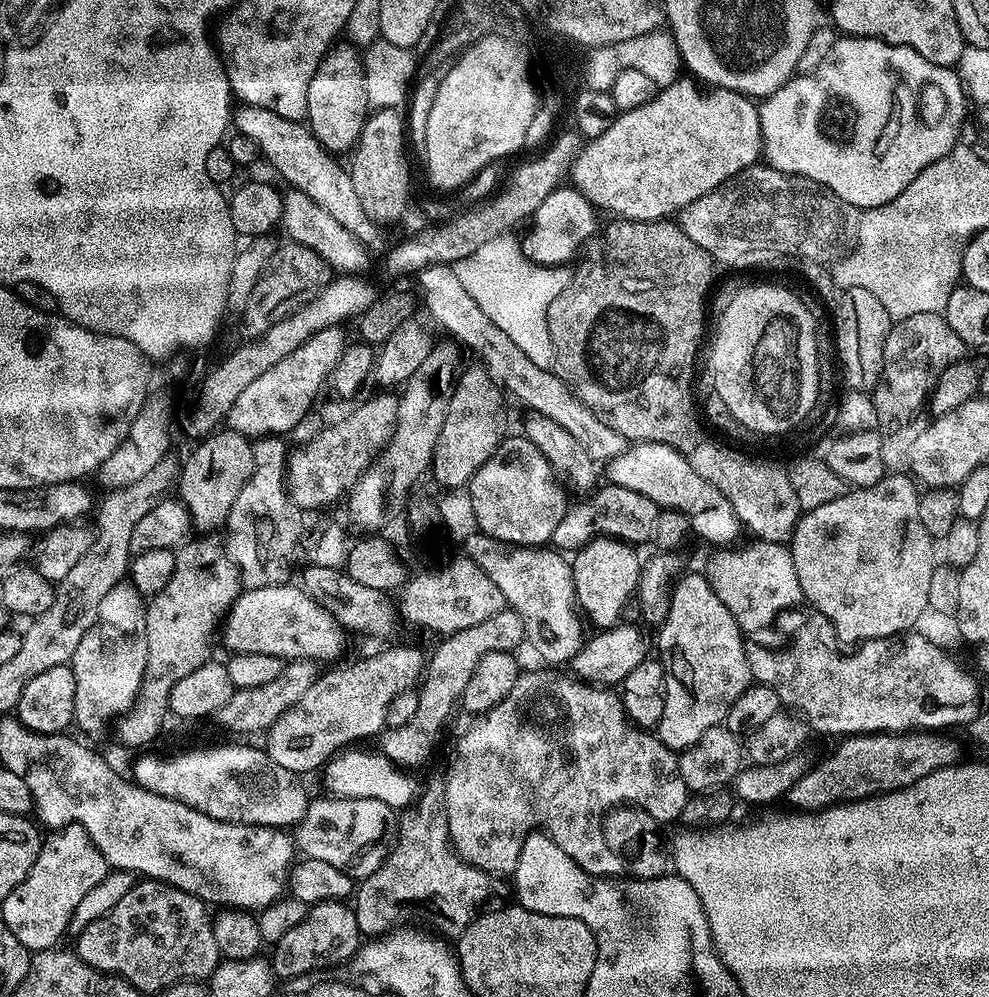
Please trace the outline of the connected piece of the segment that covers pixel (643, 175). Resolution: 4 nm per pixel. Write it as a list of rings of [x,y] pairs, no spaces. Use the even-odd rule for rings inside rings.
[[[679,78],[676,79],[672,85],[666,87],[666,94],[661,94],[657,91],[655,98],[650,102],[646,102],[646,106],[638,106],[638,110],[630,110],[629,112],[621,112],[616,117],[614,126],[610,126],[610,130],[606,130],[606,134],[602,134],[598,138],[587,141],[583,145],[583,150],[580,156],[577,158],[575,164],[572,165],[570,173],[570,180],[573,185],[581,192],[581,194],[600,210],[606,208],[608,211],[613,212],[611,215],[616,218],[623,218],[626,220],[662,220],[665,218],[675,217],[686,206],[690,206],[690,202],[694,202],[698,198],[702,198],[702,194],[710,194],[710,190],[714,190],[718,186],[722,186],[730,178],[734,178],[743,171],[744,168],[751,168],[752,163],[749,160],[734,160],[732,154],[724,152],[728,150],[726,140],[712,140],[712,138],[718,138],[718,134],[722,134],[722,124],[724,124],[724,118],[712,118],[714,116],[714,106],[708,106],[710,104],[710,98],[714,98],[714,90],[699,92],[697,81],[692,78]],[[710,148],[714,150],[716,148],[716,158],[710,160]]]

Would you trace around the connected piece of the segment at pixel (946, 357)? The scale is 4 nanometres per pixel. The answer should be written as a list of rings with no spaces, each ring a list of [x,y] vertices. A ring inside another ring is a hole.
[[[941,313],[910,314],[910,318],[895,321],[888,329],[884,369],[870,397],[877,411],[875,431],[882,438],[882,462],[889,473],[904,474],[909,471],[910,450],[916,448],[920,415],[926,412],[932,387],[946,366],[965,359],[965,356],[966,346],[962,338],[950,330]]]

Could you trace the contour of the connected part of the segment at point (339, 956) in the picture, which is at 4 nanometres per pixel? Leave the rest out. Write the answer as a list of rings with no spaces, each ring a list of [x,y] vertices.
[[[327,900],[311,905],[306,918],[298,922],[294,930],[282,934],[280,941],[271,949],[271,972],[282,981],[304,976],[307,972],[316,972],[319,968],[335,969],[347,964],[361,947],[362,933],[356,921],[355,911],[345,901]]]

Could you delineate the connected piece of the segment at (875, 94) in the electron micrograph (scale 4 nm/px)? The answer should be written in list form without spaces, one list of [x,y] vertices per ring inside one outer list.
[[[844,36],[837,39],[835,46],[826,54],[826,62],[814,70],[812,76],[801,76],[799,74],[787,80],[774,95],[767,97],[759,105],[760,125],[762,126],[762,138],[764,139],[763,159],[771,167],[789,172],[795,176],[805,176],[838,194],[846,202],[850,202],[858,209],[883,208],[886,202],[898,198],[926,166],[930,166],[938,158],[942,158],[950,149],[955,147],[960,136],[960,123],[964,120],[964,102],[966,103],[966,89],[961,83],[959,75],[952,68],[943,68],[934,62],[926,62],[922,54],[918,54],[913,48],[887,44],[884,40],[875,40],[865,36]]]

